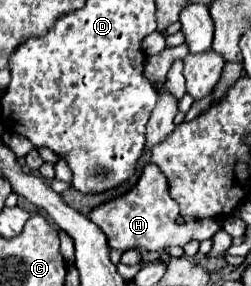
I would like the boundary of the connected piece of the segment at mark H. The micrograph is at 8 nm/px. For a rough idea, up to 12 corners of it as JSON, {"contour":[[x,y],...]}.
{"contour":[[157,165],[89,219],[119,251],[213,239],[216,218],[177,225]]}

